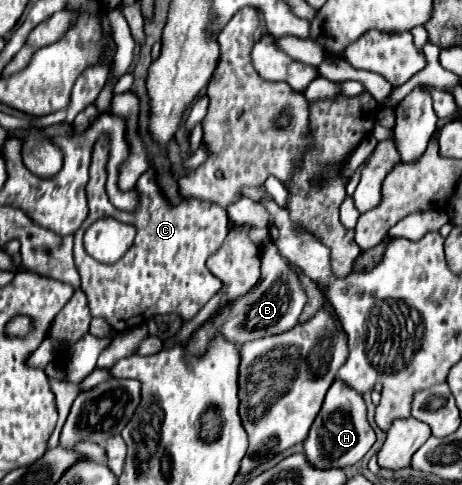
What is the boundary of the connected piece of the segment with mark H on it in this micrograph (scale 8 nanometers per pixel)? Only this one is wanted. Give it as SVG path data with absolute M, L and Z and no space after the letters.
M334 381L334 385L328 389L324 405L316 417L316 421L310 427L310 433L304 441L304 455L308 463L316 469L332 469L332 467L352 467L356 465L374 445L376 435L366 419L366 403L364 399L346 387L340 381Z

